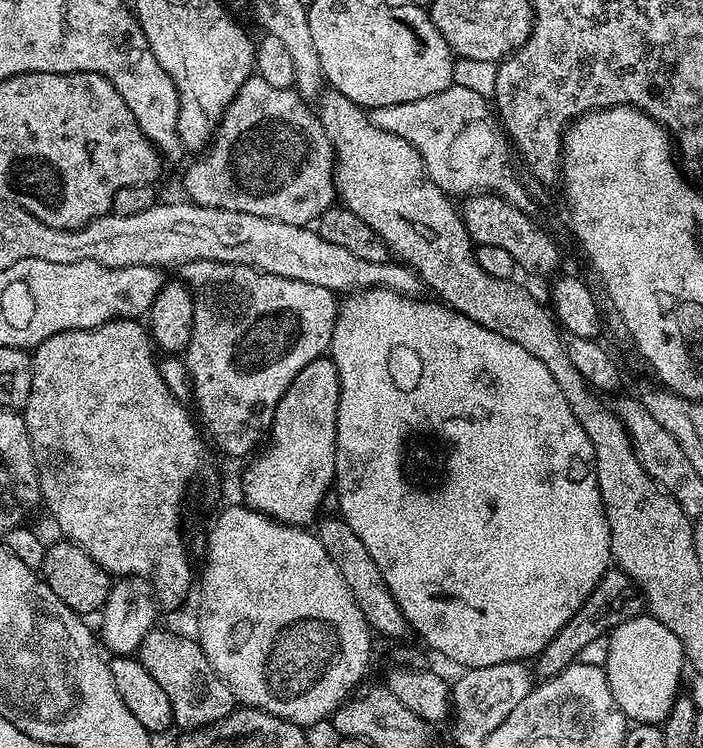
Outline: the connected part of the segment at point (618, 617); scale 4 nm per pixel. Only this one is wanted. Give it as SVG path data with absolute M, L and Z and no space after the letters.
M609 567L604 577L598 582L598 586L594 586L594 590L586 598L586 602L582 602L582 606L574 614L574 618L570 618L570 622L566 622L566 626L562 626L562 630L558 630L558 634L554 634L554 638L550 638L550 642L535 661L535 675L540 680L549 680L562 674L562 670L566 670L571 664L577 663L578 658L583 657L580 655L600 635L603 637L609 630L618 627L619 624L630 618L641 615L641 612L642 596L637 585L633 584L631 578L621 568Z

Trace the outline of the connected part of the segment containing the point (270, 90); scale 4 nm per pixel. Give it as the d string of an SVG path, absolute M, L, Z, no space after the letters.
M255 74L249 76L248 80L242 86L242 90L238 90L238 94L234 100L228 104L228 109L224 112L224 117L220 120L220 125L216 128L216 135L210 141L210 147L203 154L197 155L193 159L197 160L185 170L184 192L188 195L185 197L194 204L254 214L262 218L286 222L290 226L298 226L299 228L311 225L313 222L319 220L321 214L326 209L333 207L334 201L337 199L336 178L334 175L334 153L330 138L326 138L326 130L322 126L319 115L313 109L311 112L308 108L311 108L309 101L301 98L292 88L269 86L268 83L262 82L260 76Z

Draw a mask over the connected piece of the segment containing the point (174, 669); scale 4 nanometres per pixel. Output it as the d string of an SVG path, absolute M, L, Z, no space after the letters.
M153 630L146 634L140 644L138 659L142 666L146 666L146 670L150 670L154 682L162 686L166 698L170 698L175 727L180 730L205 728L229 716L234 711L232 692L226 682L218 678L199 643L191 635L179 636L176 632L160 631Z

